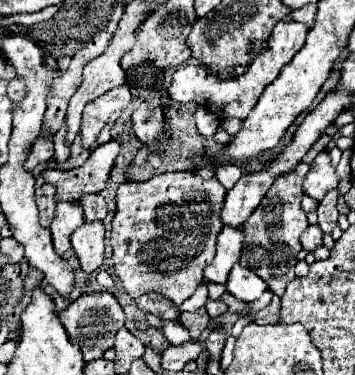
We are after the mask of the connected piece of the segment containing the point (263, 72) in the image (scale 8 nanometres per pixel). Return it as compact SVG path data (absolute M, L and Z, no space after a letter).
M278 22L274 26L272 36L268 38L268 48L262 54L258 54L254 58L254 62L248 66L248 70L242 76L238 76L238 78L222 80L222 78L210 74L202 66L194 66L194 64L180 66L180 70L176 70L174 76L172 76L172 84L168 88L168 94L170 94L170 98L174 102L196 100L198 104L202 104L204 108L214 112L218 118L240 118L240 120L244 120L250 114L250 110L256 106L256 102L262 96L264 88L278 78L280 70L304 46L306 32L308 32L306 24L300 24L300 22Z

